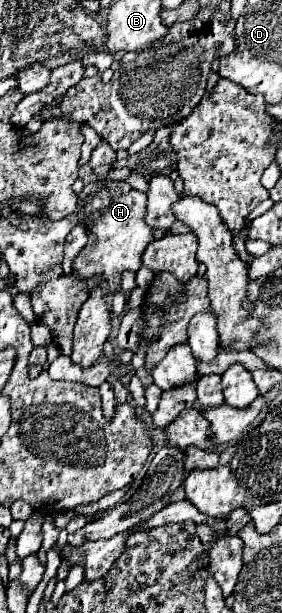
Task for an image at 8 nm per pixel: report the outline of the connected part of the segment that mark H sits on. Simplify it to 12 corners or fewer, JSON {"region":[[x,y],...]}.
{"region":[[96,180],[78,198],[94,254],[74,276],[116,292],[154,240],[146,194]]}

